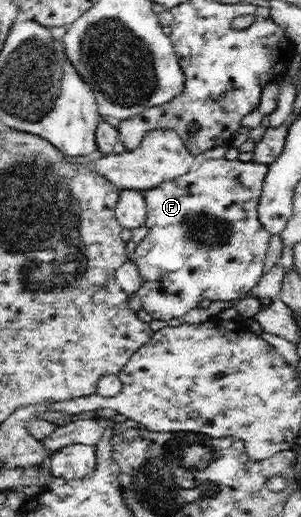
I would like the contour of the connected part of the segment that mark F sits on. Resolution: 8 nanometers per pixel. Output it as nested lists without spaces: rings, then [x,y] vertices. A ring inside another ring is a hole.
[[[226,157],[216,160],[205,160],[196,168],[192,168],[188,174],[173,180],[174,182],[164,182],[162,186],[146,192],[147,217],[144,225],[148,227],[148,235],[137,244],[129,260],[136,264],[142,275],[142,288],[137,294],[141,298],[141,309],[144,312],[148,312],[152,319],[161,319],[168,322],[172,318],[182,317],[184,314],[188,314],[190,310],[194,310],[204,298],[212,300],[212,302],[216,300],[237,300],[246,295],[248,291],[251,291],[259,283],[260,277],[264,274],[264,259],[266,258],[268,242],[270,242],[270,237],[273,235],[262,224],[259,215],[259,202],[268,171],[269,164],[260,164],[254,161],[246,162],[240,161],[240,159],[233,161],[226,159]]]

